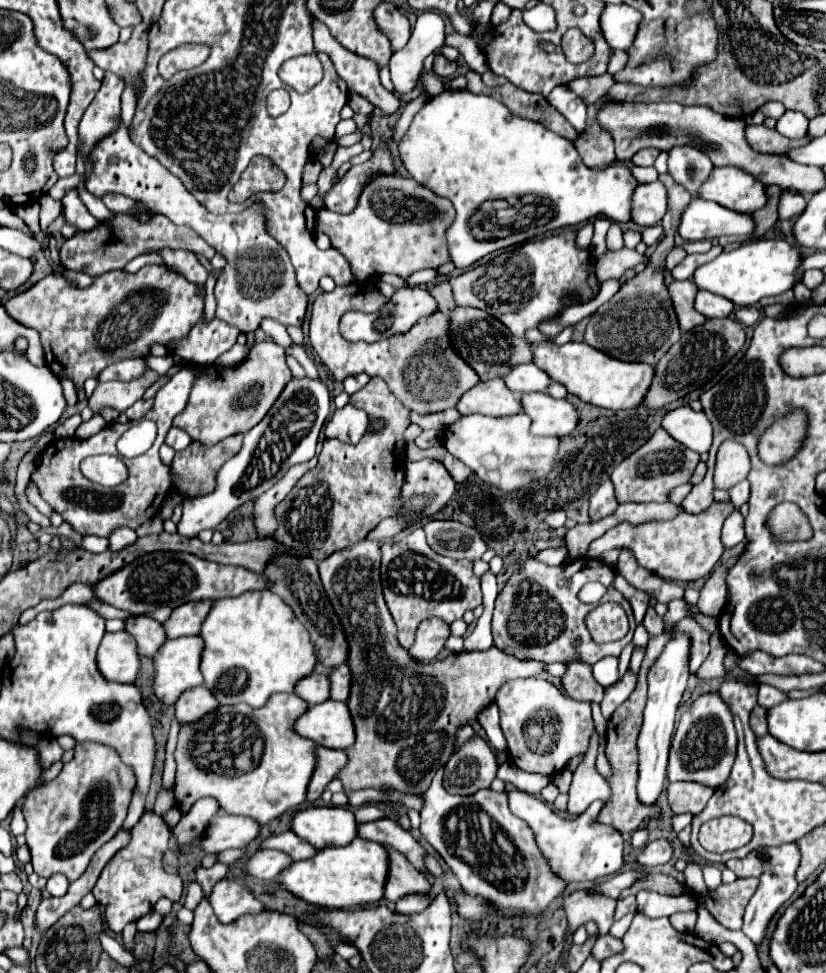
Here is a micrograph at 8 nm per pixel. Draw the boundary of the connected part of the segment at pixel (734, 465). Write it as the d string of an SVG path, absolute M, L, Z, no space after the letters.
M736 441L722 443L720 449L718 449L718 459L716 459L714 485L718 489L730 491L736 483L746 479L748 471L750 471L748 451L740 443L736 443Z

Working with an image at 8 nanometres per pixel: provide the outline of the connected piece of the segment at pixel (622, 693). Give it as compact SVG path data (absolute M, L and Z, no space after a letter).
M628 671L618 685L612 685L612 687L606 689L604 699L602 699L602 703L600 703L602 715L604 715L606 721L612 717L612 713L616 711L616 707L628 699L628 695L634 691L634 687L636 687L636 677Z

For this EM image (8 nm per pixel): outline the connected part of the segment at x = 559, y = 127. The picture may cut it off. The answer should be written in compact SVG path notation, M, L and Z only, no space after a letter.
M470 71L468 75L468 91L472 93L486 93L500 103L504 103L512 113L522 115L526 119L532 119L536 123L544 123L550 131L574 141L578 137L578 131L542 97L542 95L532 95L528 91L518 89L512 83L506 83L502 87L486 87L482 85L482 79L478 73Z

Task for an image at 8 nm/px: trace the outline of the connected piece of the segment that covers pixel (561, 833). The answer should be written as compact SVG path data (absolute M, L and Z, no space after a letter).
M510 791L508 797L510 797L512 813L516 817L524 819L532 827L540 851L552 865L554 873L560 875L562 879L576 881L576 883L578 881L594 881L594 879L612 875L618 869L622 869L622 865L624 865L622 835L614 827L598 823L598 813L604 806L602 801L594 801L580 817L565 820L534 795L528 795L524 791Z

